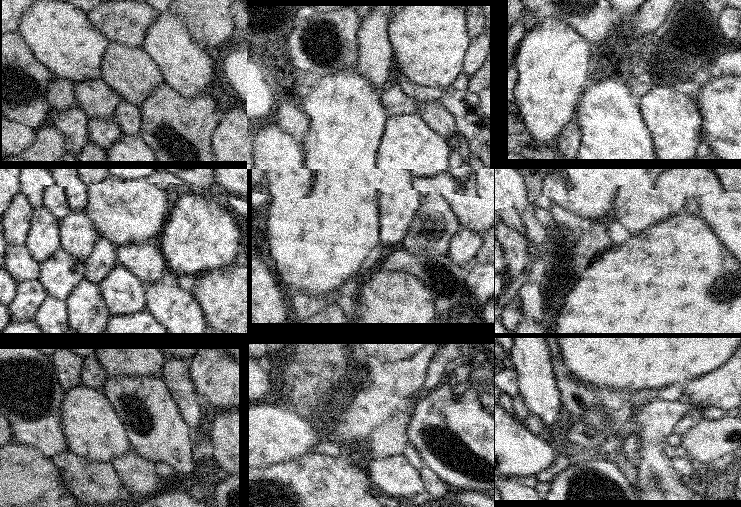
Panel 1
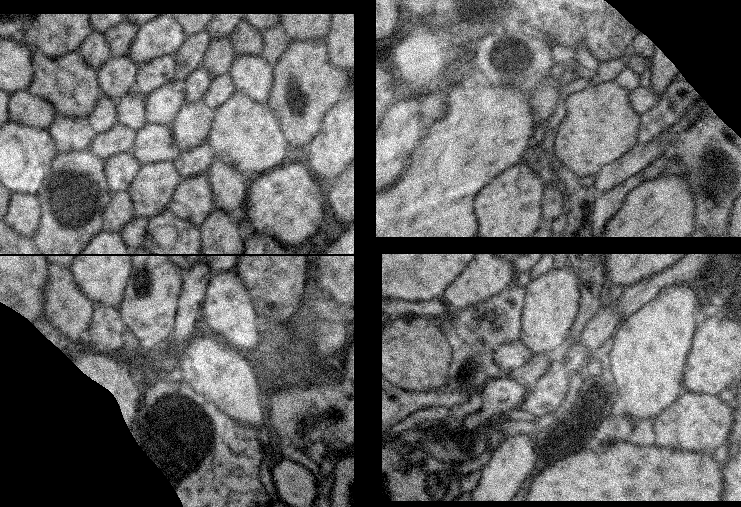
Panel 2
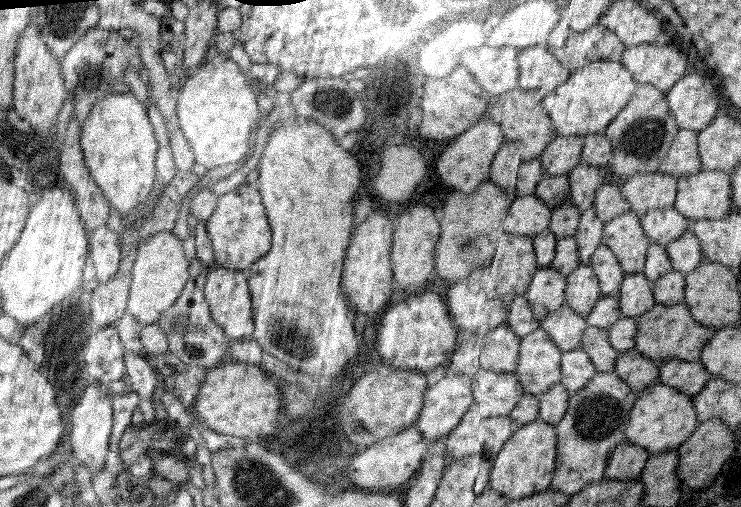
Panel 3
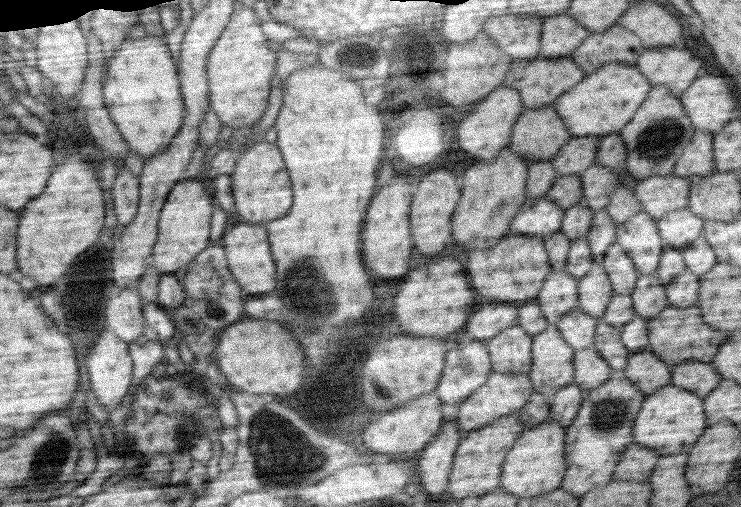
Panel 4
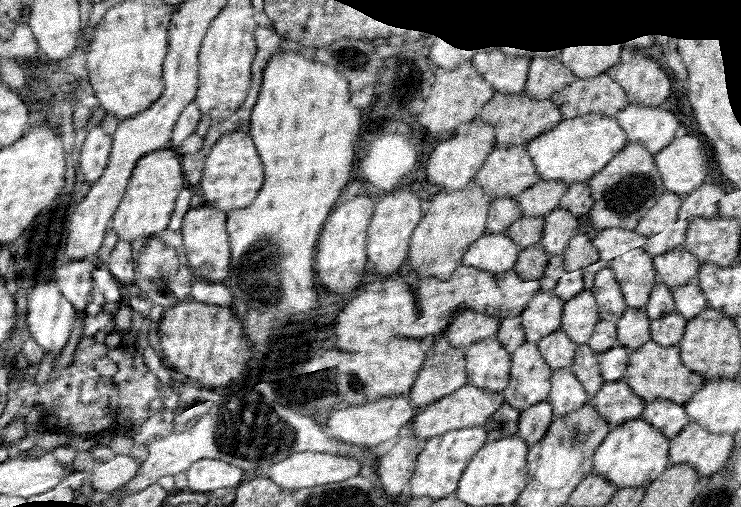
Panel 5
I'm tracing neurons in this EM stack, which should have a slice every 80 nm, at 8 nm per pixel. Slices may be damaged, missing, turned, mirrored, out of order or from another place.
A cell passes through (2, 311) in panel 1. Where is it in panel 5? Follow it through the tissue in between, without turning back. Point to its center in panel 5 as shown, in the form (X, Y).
(616, 402)

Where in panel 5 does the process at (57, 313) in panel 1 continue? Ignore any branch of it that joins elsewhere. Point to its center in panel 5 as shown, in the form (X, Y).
(567, 394)

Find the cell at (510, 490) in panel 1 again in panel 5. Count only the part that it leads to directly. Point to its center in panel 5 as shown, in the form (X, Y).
(116, 473)

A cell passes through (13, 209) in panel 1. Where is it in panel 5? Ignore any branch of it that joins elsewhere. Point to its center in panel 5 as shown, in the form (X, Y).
(612, 304)

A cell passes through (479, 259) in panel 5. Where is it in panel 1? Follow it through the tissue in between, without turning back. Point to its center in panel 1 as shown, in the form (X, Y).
(128, 156)

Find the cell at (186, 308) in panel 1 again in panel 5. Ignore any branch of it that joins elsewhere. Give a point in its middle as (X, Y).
(445, 373)

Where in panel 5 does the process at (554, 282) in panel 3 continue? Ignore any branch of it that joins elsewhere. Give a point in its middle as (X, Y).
(543, 315)

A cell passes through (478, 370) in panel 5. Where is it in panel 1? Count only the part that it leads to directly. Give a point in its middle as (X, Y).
(121, 292)

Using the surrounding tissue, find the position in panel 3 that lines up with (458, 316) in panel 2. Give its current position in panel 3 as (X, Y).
(224, 343)

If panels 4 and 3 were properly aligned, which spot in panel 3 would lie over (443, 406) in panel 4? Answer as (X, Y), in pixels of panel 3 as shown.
(424, 447)

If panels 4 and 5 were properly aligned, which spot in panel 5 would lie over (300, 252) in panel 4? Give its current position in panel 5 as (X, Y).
(257, 245)

